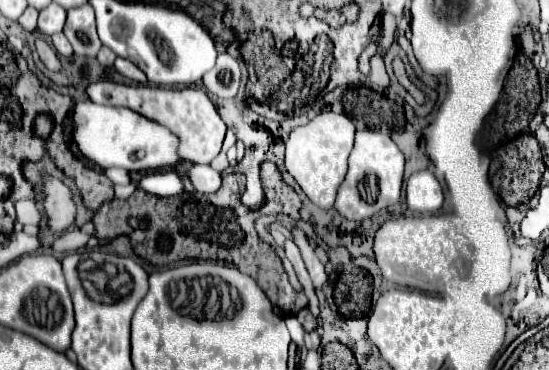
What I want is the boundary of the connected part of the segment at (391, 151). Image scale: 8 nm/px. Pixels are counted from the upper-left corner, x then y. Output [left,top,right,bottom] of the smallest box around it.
[350,129,404,205]

